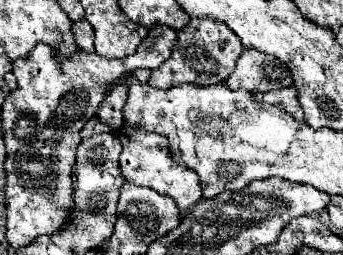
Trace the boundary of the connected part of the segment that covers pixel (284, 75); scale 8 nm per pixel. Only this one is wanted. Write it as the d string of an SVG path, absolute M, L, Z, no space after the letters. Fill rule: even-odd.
M245 48L225 84L231 90L243 88L249 92L269 92L287 88L293 84L293 80L287 64L255 48Z

